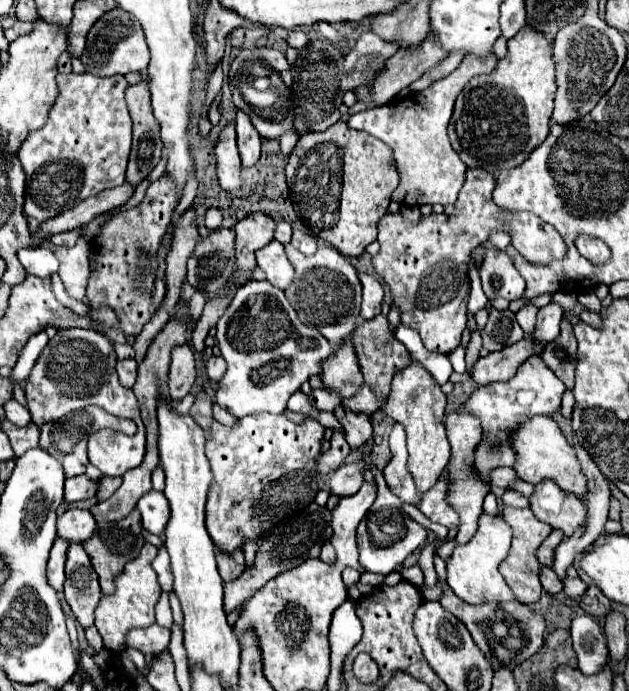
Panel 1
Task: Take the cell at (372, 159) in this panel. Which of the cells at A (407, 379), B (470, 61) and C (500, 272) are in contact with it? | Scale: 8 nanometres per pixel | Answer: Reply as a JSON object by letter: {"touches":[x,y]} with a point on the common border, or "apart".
{"A":"apart","B":{"touches":[386,146]},"C":"apart"}

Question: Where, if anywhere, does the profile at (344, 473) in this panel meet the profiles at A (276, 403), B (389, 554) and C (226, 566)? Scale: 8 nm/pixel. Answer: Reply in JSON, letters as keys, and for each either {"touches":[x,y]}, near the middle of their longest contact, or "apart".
{"A":"apart","B":{"touches":[367,463]},"C":"apart"}

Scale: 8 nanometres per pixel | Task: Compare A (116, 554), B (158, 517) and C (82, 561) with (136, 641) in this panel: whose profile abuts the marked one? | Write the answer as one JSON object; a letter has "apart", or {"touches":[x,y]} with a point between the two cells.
{"A":"apart","B":"apart","C":"apart"}

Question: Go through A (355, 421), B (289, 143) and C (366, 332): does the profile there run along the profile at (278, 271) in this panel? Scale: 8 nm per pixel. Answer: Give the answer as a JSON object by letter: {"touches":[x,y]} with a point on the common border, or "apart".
{"A":"apart","B":"apart","C":"apart"}

